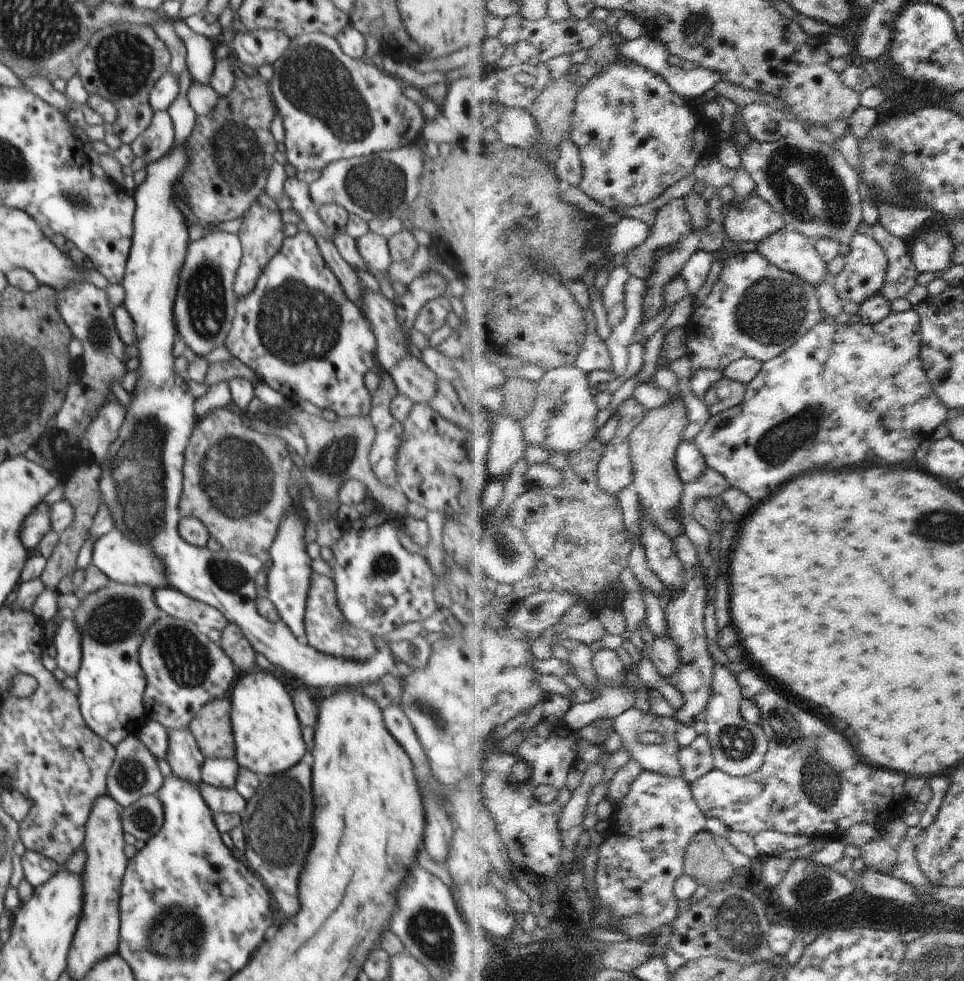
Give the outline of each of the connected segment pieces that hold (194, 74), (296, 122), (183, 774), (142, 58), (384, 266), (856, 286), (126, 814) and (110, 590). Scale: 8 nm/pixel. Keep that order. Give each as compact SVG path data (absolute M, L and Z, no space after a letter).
M181 18L172 22L177 36L186 46L186 66L194 82L210 85L210 78L216 66L214 44L208 38L193 32Z
M323 33L302 34L297 38L292 38L288 49L285 54L282 54L278 61L273 63L274 76L269 82L271 94L276 104L278 113L282 118L282 124L284 125L284 144L286 145L286 153L281 157L284 162L288 162L292 167L296 169L299 175L312 170L321 172L326 166L330 165L330 162L335 162L341 159L352 159L355 157L362 157L368 154L377 154L378 152L388 151L391 149L398 149L412 145L418 141L423 130L425 118L418 103L413 102L410 98L404 95L405 83L394 76L390 76L386 71L380 71L372 62L366 59L353 60L350 56L347 56L342 52L338 42L332 36L328 36Z
M174 728L167 730L168 751L165 760L170 765L172 773L186 782L194 782L200 785L200 768L204 763L205 756L200 752L194 736L189 729Z
M119 22L92 34L90 42L78 56L76 72L89 95L110 100L117 110L114 133L123 145L130 145L148 126L153 111L149 95L160 76L169 72L171 55L166 44L150 25Z
M369 231L364 236L360 236L355 240L358 254L362 256L362 260L366 262L368 272L376 278L379 283L381 294L387 300L396 300L394 290L391 286L386 272L391 264L391 256L388 252L388 244L386 238L374 234Z
M858 233L851 243L849 255L844 259L846 263L844 269L832 279L843 305L848 302L858 302L862 306L876 294L881 294L881 291L885 289L886 278L888 278L890 258L874 235L871 237L870 234Z
M156 795L138 798L130 806L124 807L121 824L124 832L146 843L164 824L162 802Z
M110 580L106 586L96 590L94 594L88 594L86 598L80 600L78 608L74 611L68 612L72 617L72 620L76 622L78 630L80 630L80 652L82 654L82 660L80 660L80 668L78 668L78 673L75 676L75 680L78 684L78 706L80 708L80 714L84 718L86 725L103 740L110 742L114 747L116 747L122 740L125 740L128 736L134 735L140 730L142 724L144 723L144 692L146 691L147 681L145 673L142 671L142 666L139 664L139 650L142 644L142 638L146 634L146 630L149 630L150 626L159 620L162 615L160 608L156 605L154 601L154 588L152 586L145 586L144 584L119 584Z

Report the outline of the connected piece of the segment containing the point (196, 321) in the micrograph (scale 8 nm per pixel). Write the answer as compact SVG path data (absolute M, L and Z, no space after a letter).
M210 231L200 240L190 241L187 252L184 264L188 266L180 270L174 319L178 337L184 339L188 350L197 356L206 356L224 346L226 334L232 328L237 306L233 285L242 261L241 243L237 234Z

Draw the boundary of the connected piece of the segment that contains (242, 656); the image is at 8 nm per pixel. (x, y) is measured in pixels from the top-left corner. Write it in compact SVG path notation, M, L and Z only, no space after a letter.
M226 624L226 628L222 630L221 640L222 651L232 660L239 674L248 673L257 668L255 664L256 652L236 624Z

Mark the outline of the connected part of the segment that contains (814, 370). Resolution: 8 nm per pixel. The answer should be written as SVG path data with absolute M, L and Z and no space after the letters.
M910 309L905 312L894 312L889 318L886 318L879 324L857 324L840 325L837 323L822 323L810 330L801 342L786 350L785 354L770 360L765 364L765 369L750 385L746 394L746 401L740 405L726 410L721 414L711 416L703 429L695 438L697 446L706 456L706 462L711 468L718 470L728 478L728 482L733 487L746 492L752 496L754 503L760 505L762 502L770 499L770 496L786 482L798 478L798 474L806 474L806 470L818 470L818 466L866 466L866 464L880 464L880 466L896 466L906 460L914 460L914 452L920 448L920 444L928 439L928 436L918 436L918 434L931 434L947 420L946 412L948 408L943 402L940 402L938 395L934 392L926 371L922 368L920 360L921 346L921 316L917 311Z

